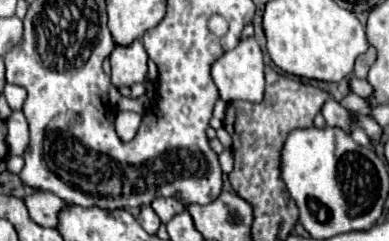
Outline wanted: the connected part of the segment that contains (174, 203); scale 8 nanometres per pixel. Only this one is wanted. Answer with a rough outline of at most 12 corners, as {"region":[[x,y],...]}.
{"region":[[156,198],[152,208],[162,222],[168,222],[186,206],[178,198]]}

